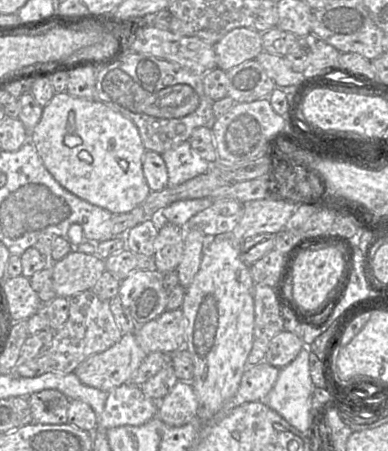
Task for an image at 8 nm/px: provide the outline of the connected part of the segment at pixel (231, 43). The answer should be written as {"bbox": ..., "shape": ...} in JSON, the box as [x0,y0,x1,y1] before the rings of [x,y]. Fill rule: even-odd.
{"bbox":[214,27,263,71],"shape":[[[240,27],[229,31],[214,45],[217,68],[224,71],[251,59],[263,51],[262,33]]]}

